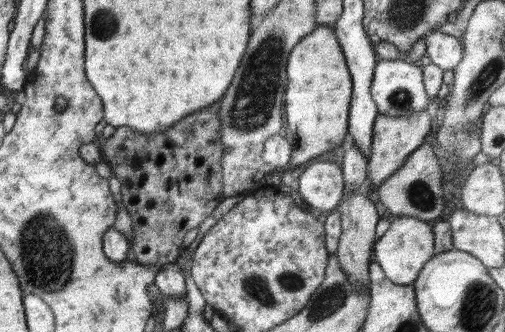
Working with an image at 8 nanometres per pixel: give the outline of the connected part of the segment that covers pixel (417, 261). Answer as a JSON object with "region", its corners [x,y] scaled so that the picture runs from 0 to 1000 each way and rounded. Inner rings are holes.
{"region":[[[788,651],[770,690],[743,726],[739,783],[747,786],[766,843],[782,855],[818,858],[844,789],[859,768],[859,699],[853,678],[818,651]]]}

